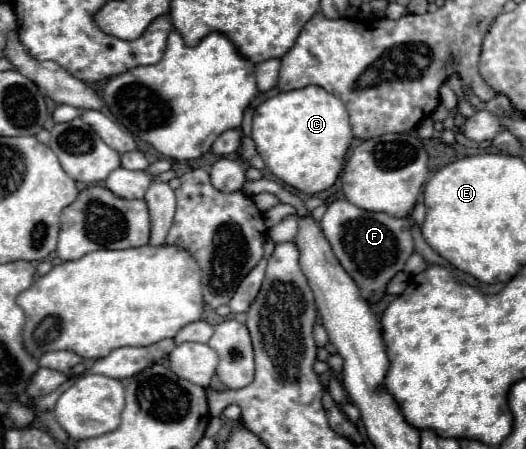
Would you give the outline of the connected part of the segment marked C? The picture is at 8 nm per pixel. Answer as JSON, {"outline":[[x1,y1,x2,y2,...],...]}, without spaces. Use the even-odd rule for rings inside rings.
{"outline":[[305,86,279,92,257,106,251,138,267,170,303,194,317,194,331,188,345,162,353,134,345,104,319,86]]}

